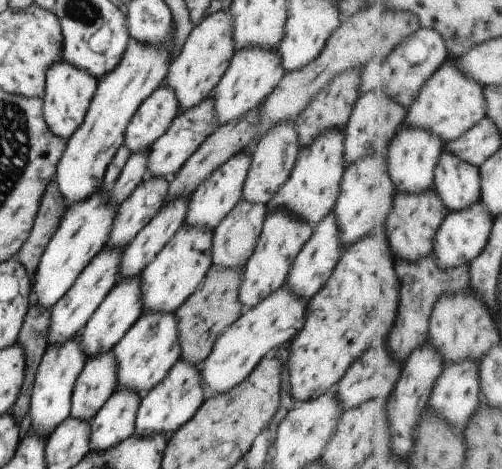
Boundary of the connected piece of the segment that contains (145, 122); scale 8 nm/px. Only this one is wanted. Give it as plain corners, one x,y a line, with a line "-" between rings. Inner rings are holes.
166,83
160,84
142,101
127,123
124,145
130,152
146,151
169,128
178,111
175,93

